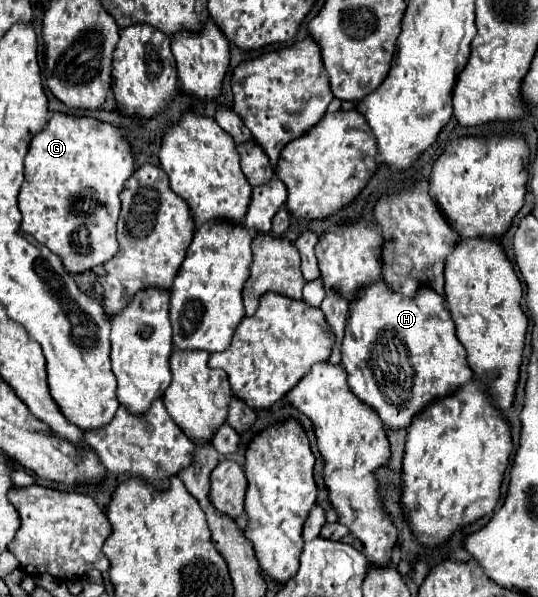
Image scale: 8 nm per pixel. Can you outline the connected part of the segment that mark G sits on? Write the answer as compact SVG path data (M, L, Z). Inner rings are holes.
M55 113L47 127L33 137L25 157L25 181L19 191L19 211L23 215L21 231L33 235L37 243L59 255L69 273L85 273L97 265L103 265L117 253L115 223L121 209L119 193L131 173L133 155L121 129L93 117Z

